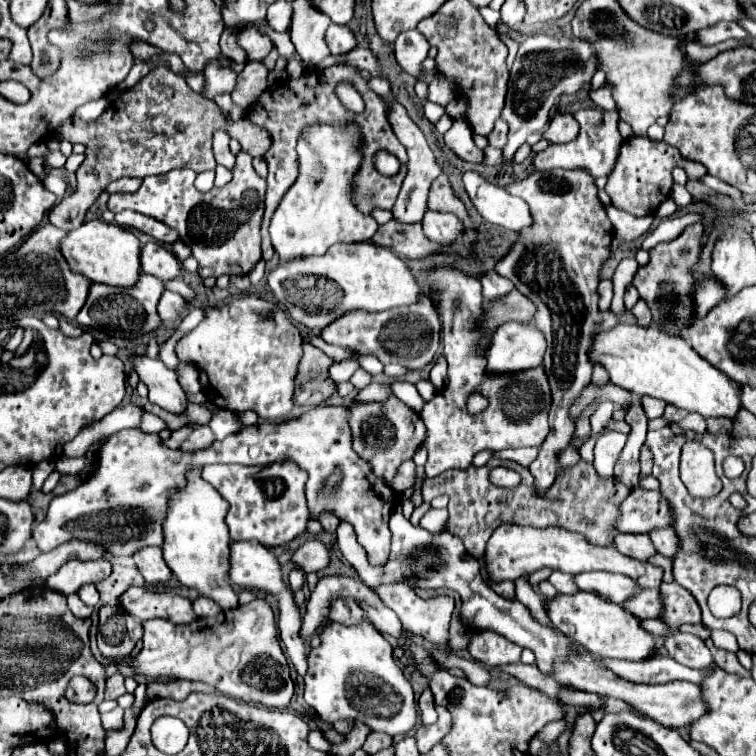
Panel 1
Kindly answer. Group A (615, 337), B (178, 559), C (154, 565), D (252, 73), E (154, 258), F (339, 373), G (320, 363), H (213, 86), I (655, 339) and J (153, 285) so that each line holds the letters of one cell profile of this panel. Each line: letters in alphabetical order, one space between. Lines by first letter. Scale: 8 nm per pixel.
A I
B
C
D
E
F
G
H
J

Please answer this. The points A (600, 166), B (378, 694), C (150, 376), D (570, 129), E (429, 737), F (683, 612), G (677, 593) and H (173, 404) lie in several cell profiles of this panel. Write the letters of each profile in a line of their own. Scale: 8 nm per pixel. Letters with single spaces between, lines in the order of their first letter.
A
B
C H
D
E
F G

